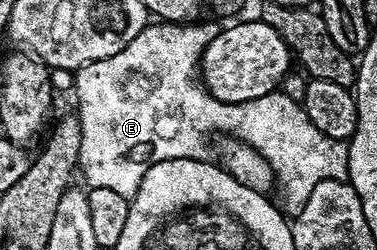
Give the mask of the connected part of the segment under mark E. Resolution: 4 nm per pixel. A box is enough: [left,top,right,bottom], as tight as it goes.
[75,20,348,217]

